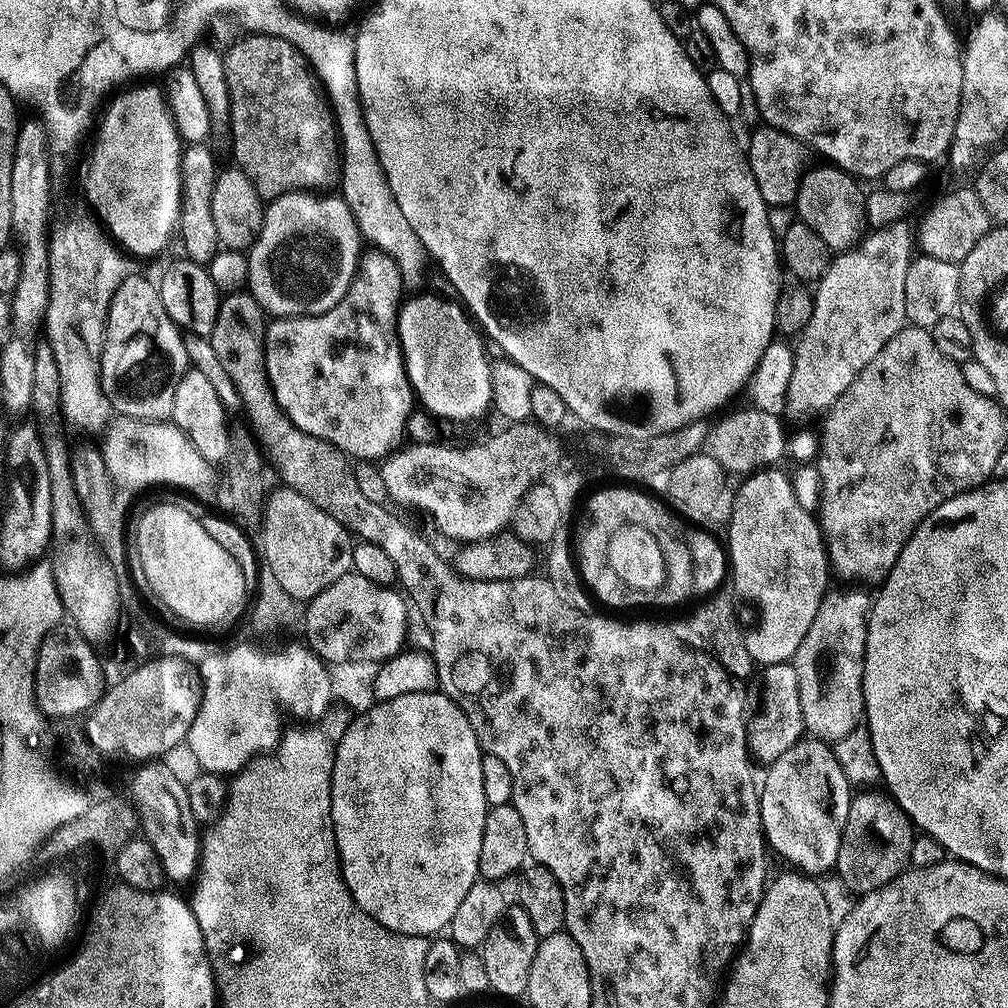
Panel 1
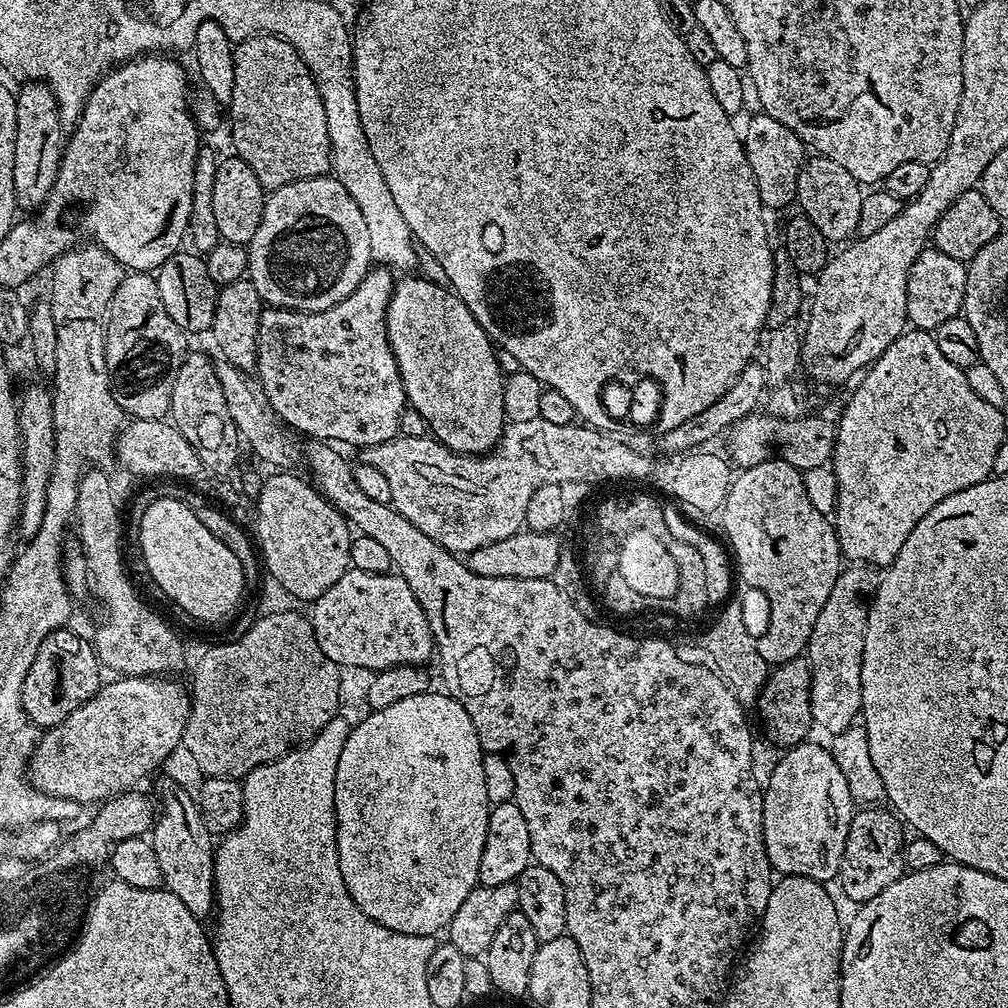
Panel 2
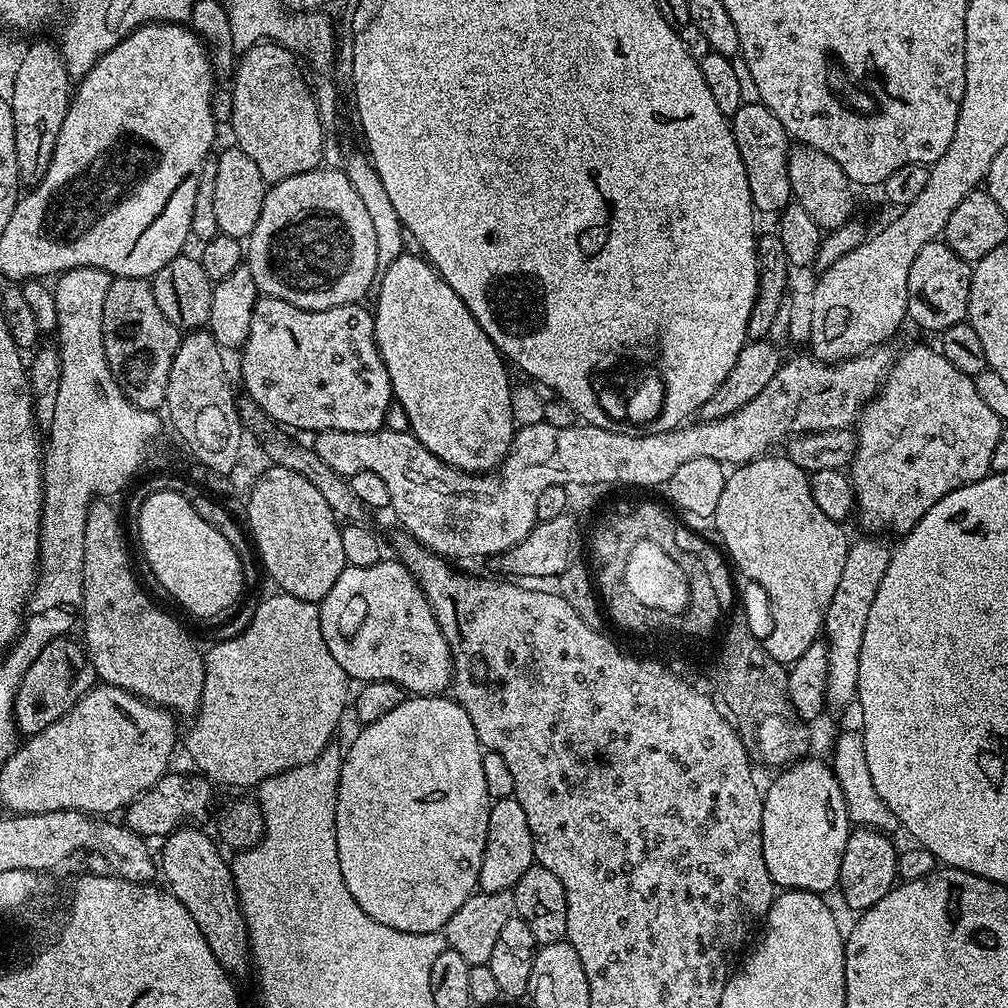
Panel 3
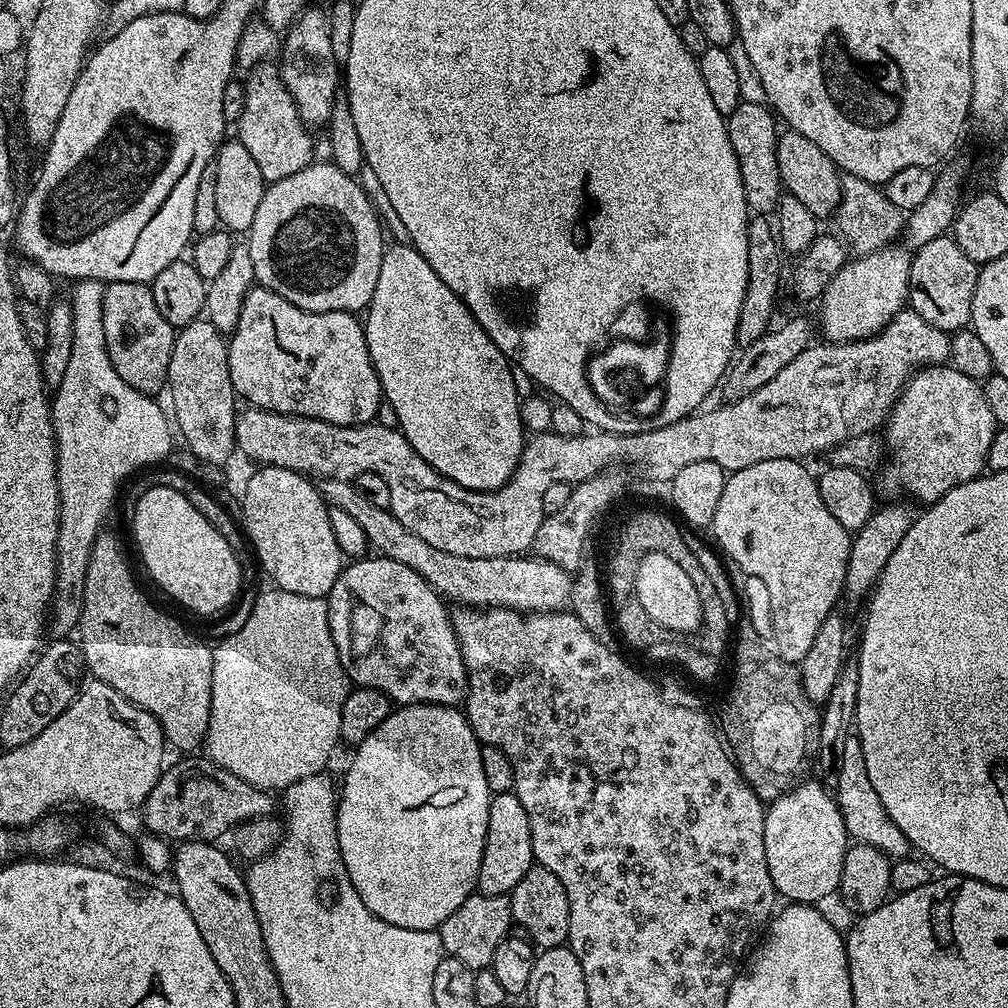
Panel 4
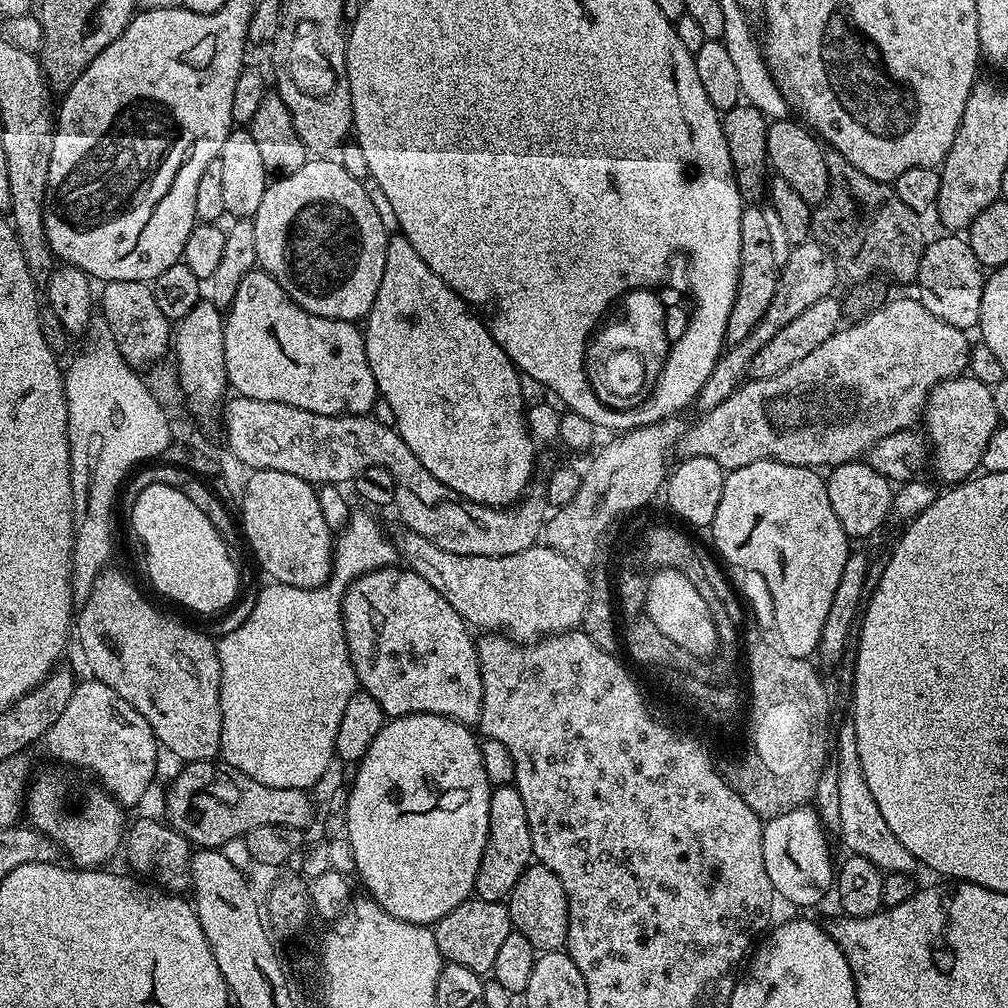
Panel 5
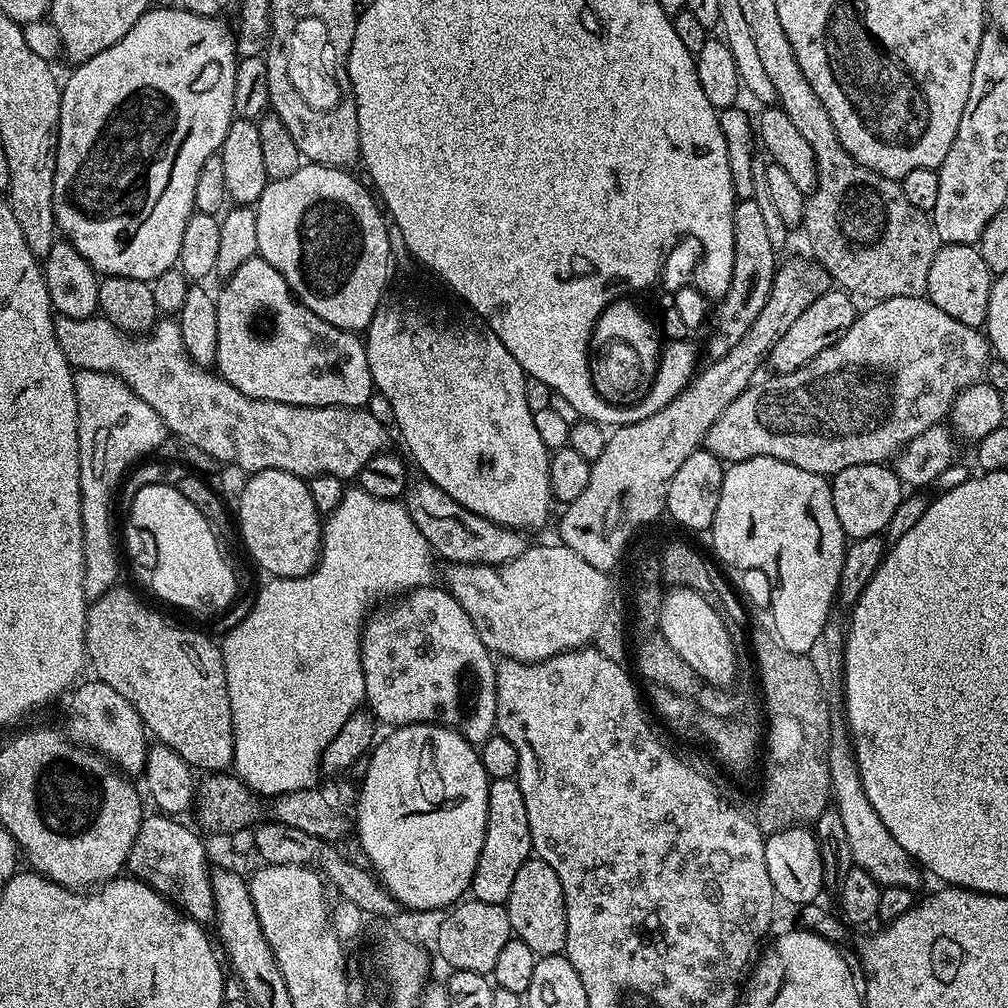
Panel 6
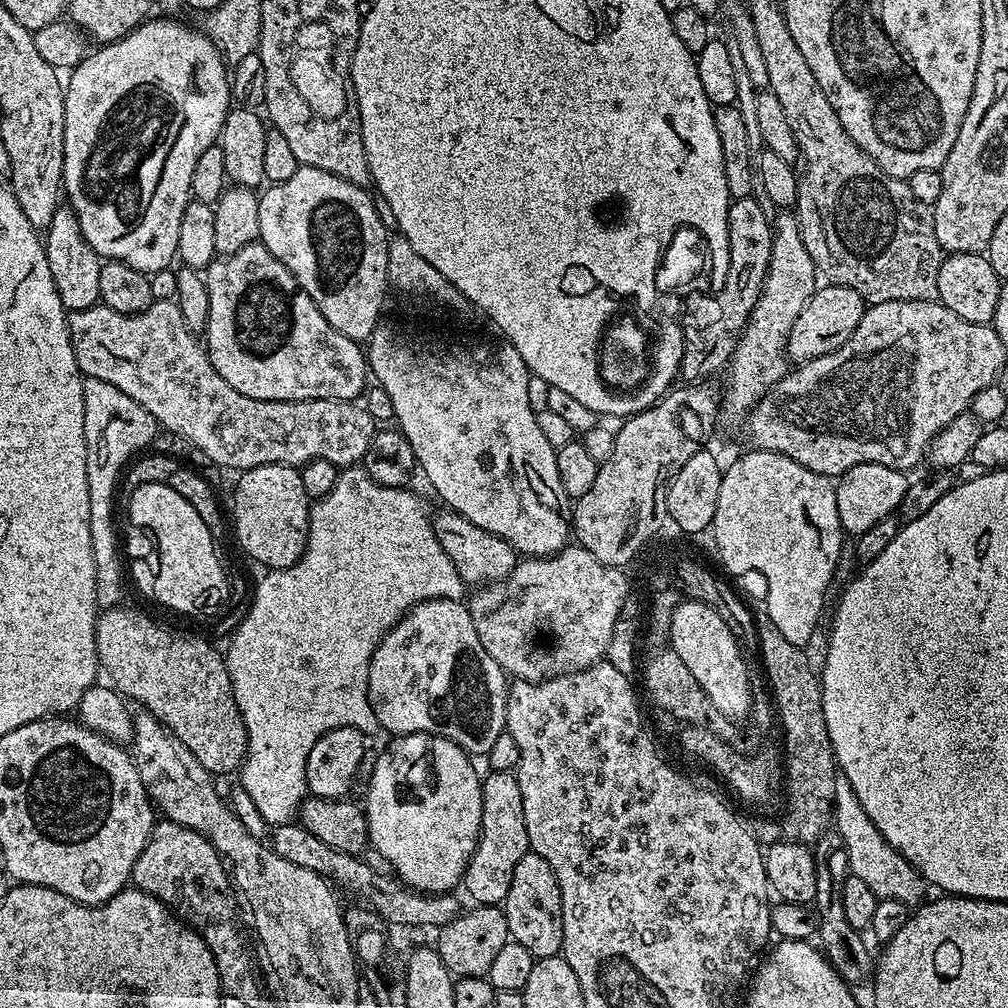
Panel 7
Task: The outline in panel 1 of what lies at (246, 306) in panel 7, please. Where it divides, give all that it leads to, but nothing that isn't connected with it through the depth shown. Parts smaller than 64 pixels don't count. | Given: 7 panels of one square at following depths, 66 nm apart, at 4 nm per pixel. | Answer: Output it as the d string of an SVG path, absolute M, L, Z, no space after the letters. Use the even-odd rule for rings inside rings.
M368 250L361 255L360 262L356 266L356 273L346 290L346 294L334 307L317 316L289 316L276 318L265 327L264 330L264 361L266 362L266 374L270 378L270 386L276 395L278 406L306 434L322 438L330 442L338 450L342 450L353 461L371 460L383 461L392 456L405 443L408 430L408 419L414 411L414 393L412 383L408 381L408 371L404 365L404 355L400 349L400 336L396 333L396 326L400 318L400 305L406 289L404 280L400 276L398 266L394 258L390 258L385 252Z

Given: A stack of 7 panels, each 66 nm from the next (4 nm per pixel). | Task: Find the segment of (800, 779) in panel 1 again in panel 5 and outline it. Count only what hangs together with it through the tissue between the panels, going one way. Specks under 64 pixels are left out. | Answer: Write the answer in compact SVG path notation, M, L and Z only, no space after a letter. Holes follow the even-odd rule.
M801 806L792 808L789 812L782 813L769 819L764 824L764 837L762 838L762 858L766 862L766 874L770 874L773 893L800 908L808 908L823 898L834 884L834 860L832 852L828 849L829 833L824 831L824 824L820 821L815 807Z

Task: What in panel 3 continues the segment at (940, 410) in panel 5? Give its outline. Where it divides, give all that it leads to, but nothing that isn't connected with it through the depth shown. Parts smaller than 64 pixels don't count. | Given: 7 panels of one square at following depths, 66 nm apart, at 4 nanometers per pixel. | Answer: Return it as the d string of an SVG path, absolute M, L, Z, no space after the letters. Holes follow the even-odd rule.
M916 344L893 359L883 386L864 405L854 428L857 450L850 465L850 479L856 490L860 524L872 534L884 534L887 528L893 528L897 534L909 532L934 502L992 472L990 458L1002 422L998 414L982 402L975 379L962 374L962 370L951 364L943 352L932 348Z

